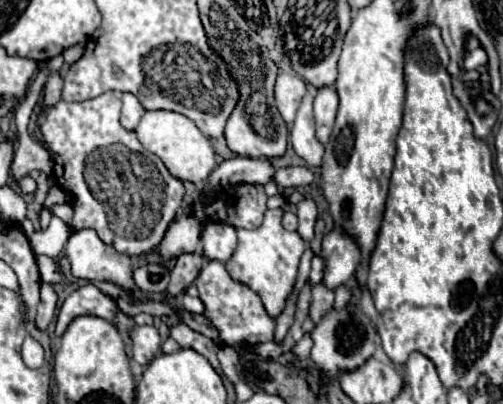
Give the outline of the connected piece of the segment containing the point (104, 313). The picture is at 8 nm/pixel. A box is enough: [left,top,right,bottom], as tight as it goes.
[55,284,117,336]

